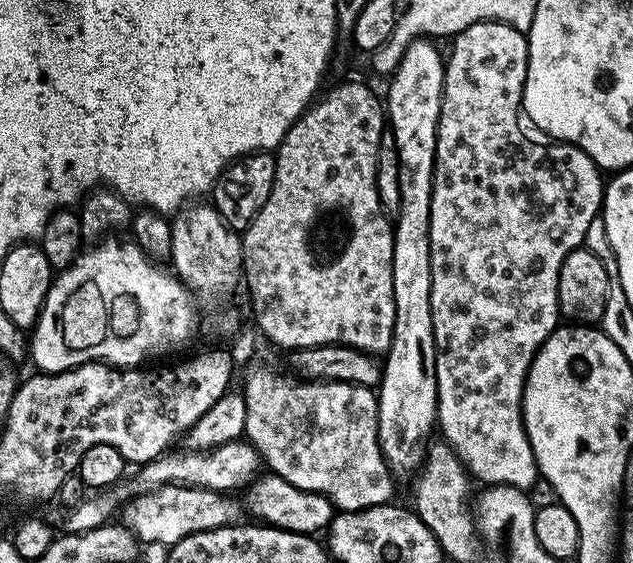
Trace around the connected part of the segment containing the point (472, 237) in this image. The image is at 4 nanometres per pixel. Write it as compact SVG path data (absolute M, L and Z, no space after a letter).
M487 21L473 23L459 35L453 36L454 48L450 59L444 63L442 81L442 104L438 118L438 140L436 141L436 161L434 162L434 184L432 185L432 209L430 210L430 264L432 265L432 329L434 330L434 356L436 357L436 389L438 390L437 430L441 438L449 443L467 472L482 485L515 487L529 492L540 477L538 462L528 441L526 426L522 420L522 387L526 374L536 357L538 347L560 323L558 310L558 274L564 257L586 242L588 225L599 218L602 209L604 190L603 172L573 143L551 142L551 147L533 143L522 132L524 124L522 94L528 73L528 45L526 35L506 23Z

